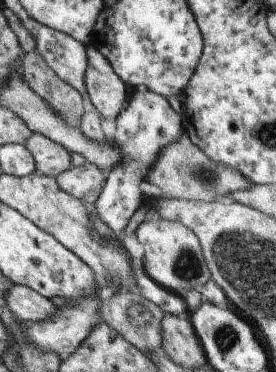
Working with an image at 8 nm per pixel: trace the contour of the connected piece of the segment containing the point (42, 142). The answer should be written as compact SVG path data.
M31 133L23 145L33 156L37 174L56 178L62 171L72 167L70 153L44 135Z

